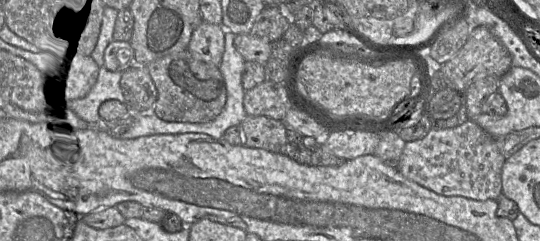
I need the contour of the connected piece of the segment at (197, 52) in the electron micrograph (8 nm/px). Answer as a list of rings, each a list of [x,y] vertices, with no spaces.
[[[203,21],[193,31],[187,49],[194,58],[219,67],[225,50],[222,26]]]

